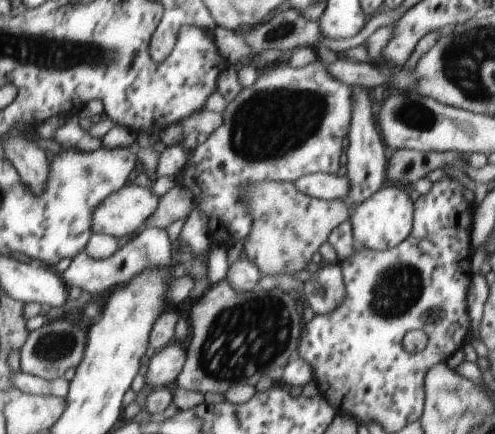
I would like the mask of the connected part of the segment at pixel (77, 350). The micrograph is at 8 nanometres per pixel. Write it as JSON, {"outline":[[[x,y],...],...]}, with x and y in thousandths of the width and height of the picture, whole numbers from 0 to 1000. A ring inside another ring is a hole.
{"outline":[[[137,735],[109,737],[109,744],[95,740],[81,758],[63,767],[59,786],[42,809],[44,855],[93,876],[131,871],[141,850],[158,846],[170,832],[174,800],[178,800],[178,758]]]}

